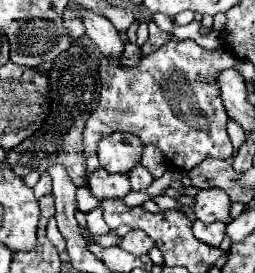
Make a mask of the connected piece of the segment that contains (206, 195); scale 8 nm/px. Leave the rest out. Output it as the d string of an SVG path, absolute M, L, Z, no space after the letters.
M213 188L213 190L199 190L193 198L193 214L197 216L197 220L209 224L209 222L229 222L229 196L225 192L221 192L221 188Z

